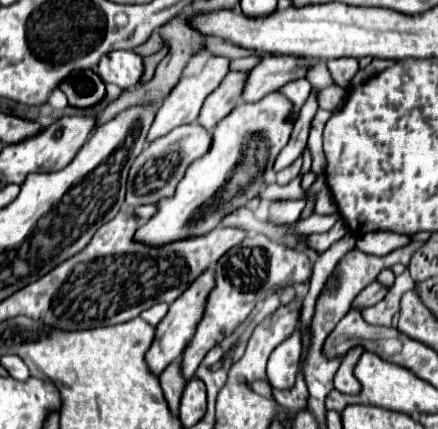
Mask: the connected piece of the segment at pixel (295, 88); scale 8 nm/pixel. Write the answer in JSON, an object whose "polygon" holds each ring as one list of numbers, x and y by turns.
{"polygon":[[294,79,294,81,290,81,290,83,286,83,286,85,282,85,278,89,278,93,282,93,292,103,290,121,296,121,298,119,302,105,310,97,310,91,312,91,312,85,306,79]]}

